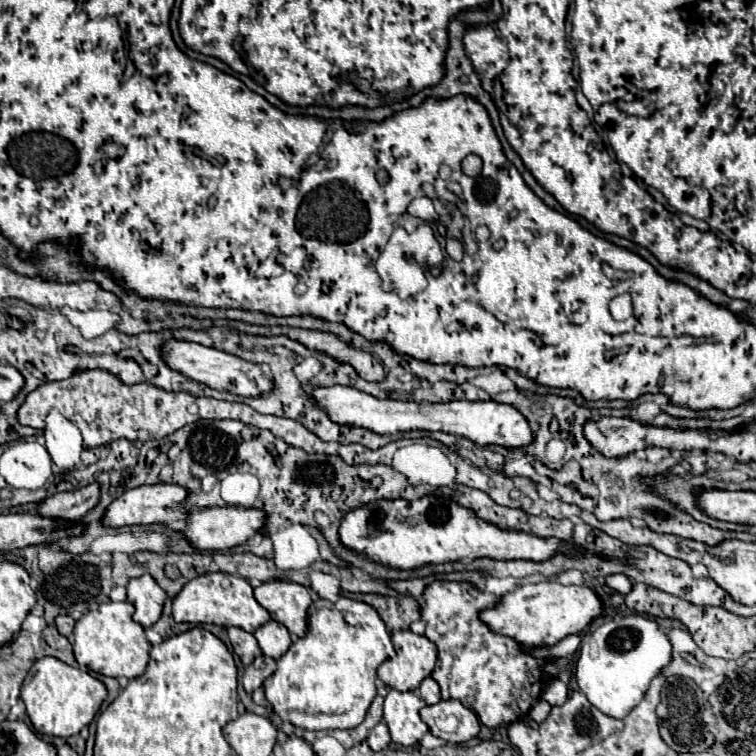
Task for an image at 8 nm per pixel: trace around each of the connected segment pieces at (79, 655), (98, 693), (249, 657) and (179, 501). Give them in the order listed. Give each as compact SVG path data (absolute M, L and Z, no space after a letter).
M105 602L97 610L87 612L75 624L75 644L73 652L81 668L93 670L111 678L139 678L149 662L149 640L141 624L133 618L133 604L129 602Z
M43 656L41 660L37 660L29 668L29 674L21 686L21 700L27 706L33 728L47 736L69 738L79 734L79 730L93 720L105 698L107 688L101 680L97 680L89 672L67 666L53 656Z
M227 628L227 634L229 634L229 640L231 640L231 646L233 646L235 654L241 658L241 662L245 666L251 664L255 660L255 656L261 654L259 644L257 644L253 634L249 634L241 628Z
M153 484L153 486L139 486L125 490L119 498L115 498L105 514L103 514L103 526L109 528L123 528L123 526L147 526L147 524L181 524L187 516L187 508L183 506L183 498L187 496L187 490L183 486L175 484Z

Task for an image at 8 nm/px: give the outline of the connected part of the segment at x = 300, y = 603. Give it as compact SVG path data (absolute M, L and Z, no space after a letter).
M283 580L265 582L255 588L255 600L291 634L299 638L307 634L307 608L313 600L305 586Z

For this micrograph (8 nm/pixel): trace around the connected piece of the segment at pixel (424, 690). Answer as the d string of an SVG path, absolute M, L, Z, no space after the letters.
M425 678L419 686L419 696L427 702L427 704L437 704L441 700L441 690L439 684L433 678Z

